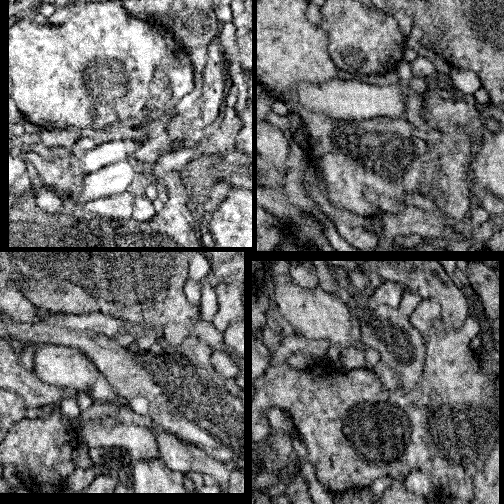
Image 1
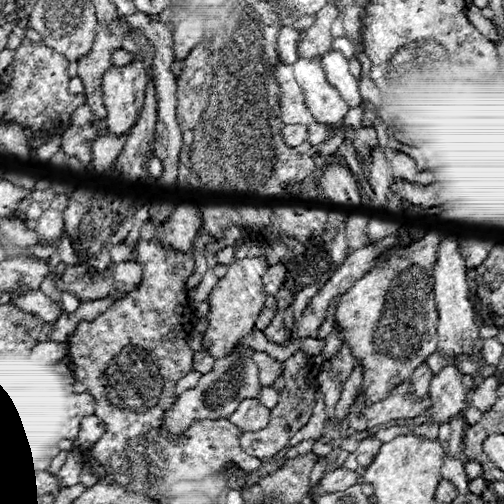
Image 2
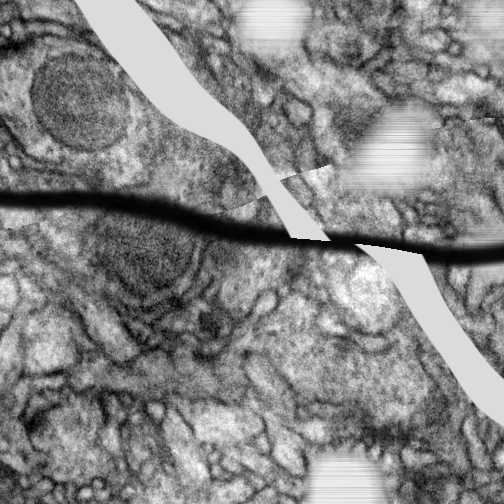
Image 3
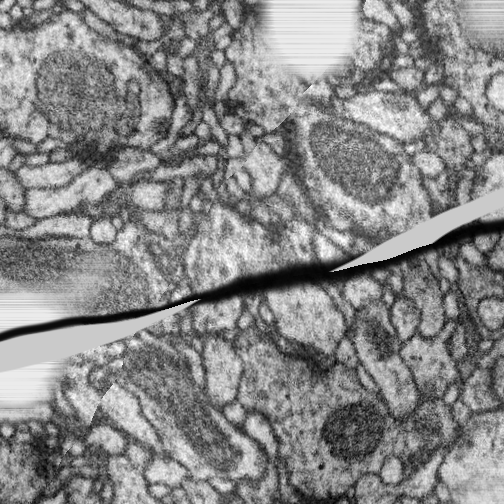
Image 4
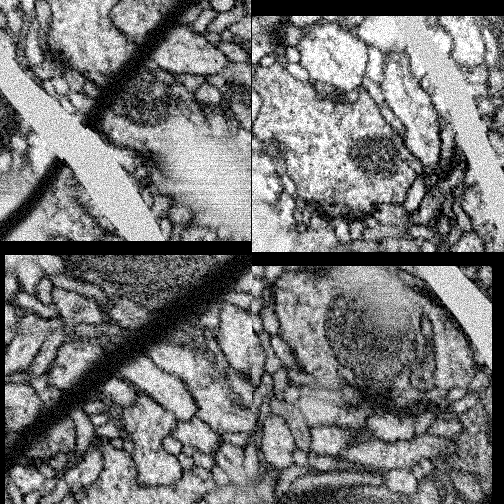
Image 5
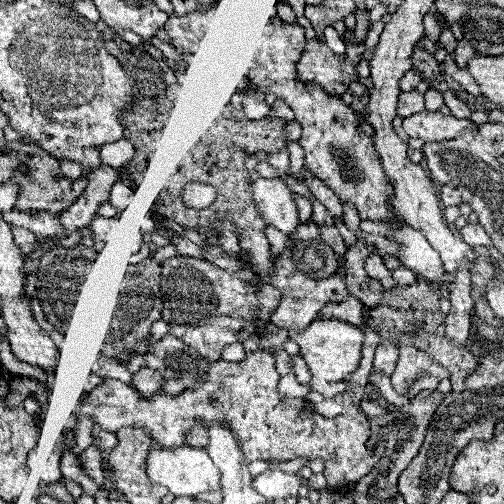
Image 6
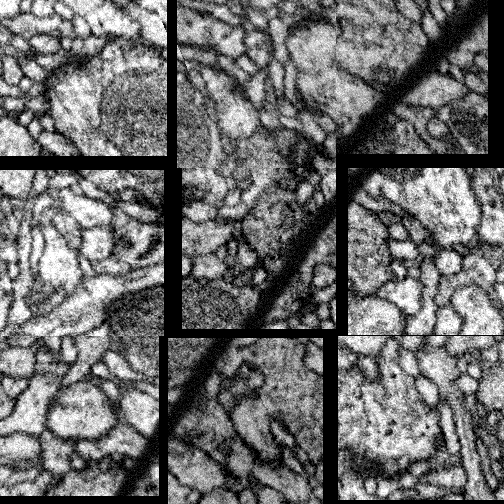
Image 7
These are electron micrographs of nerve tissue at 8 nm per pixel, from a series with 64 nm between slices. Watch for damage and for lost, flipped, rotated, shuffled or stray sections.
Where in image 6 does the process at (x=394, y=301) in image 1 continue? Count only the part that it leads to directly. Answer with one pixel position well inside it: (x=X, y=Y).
(x=351, y=311)

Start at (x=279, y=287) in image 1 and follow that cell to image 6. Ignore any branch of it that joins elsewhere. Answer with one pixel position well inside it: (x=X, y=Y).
(x=330, y=351)

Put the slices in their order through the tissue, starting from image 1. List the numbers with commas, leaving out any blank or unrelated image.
1, 2, 4, 5, 7, 3, 6

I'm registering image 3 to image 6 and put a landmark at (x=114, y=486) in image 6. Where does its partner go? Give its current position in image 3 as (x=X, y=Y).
(x=167, y=453)

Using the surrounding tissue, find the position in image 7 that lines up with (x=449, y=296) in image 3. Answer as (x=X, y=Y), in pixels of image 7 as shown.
(x=423, y=356)

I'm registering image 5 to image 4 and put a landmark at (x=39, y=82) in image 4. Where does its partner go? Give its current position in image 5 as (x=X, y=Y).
(x=331, y=323)

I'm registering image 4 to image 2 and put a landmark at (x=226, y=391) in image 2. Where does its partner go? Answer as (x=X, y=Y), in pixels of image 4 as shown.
(x=379, y=334)

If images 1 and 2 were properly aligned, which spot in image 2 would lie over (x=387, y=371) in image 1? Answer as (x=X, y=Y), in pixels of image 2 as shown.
(x=193, y=383)

